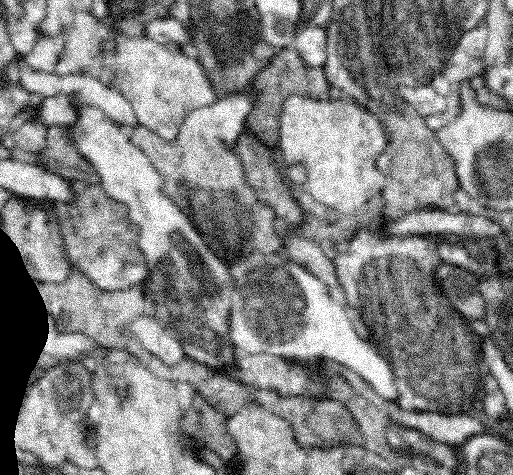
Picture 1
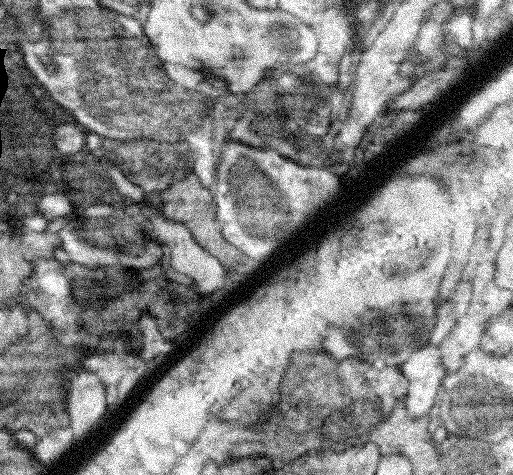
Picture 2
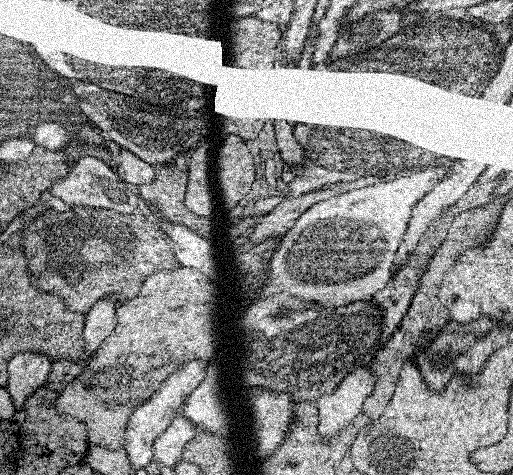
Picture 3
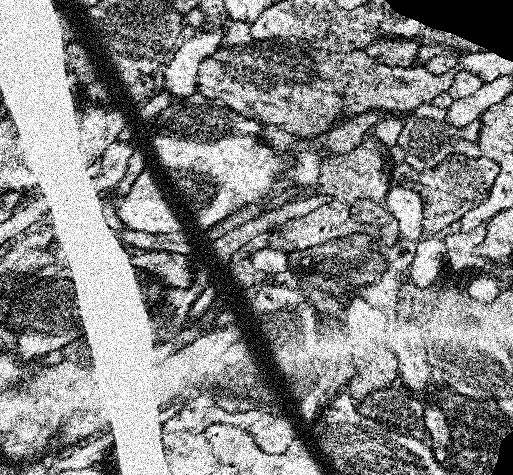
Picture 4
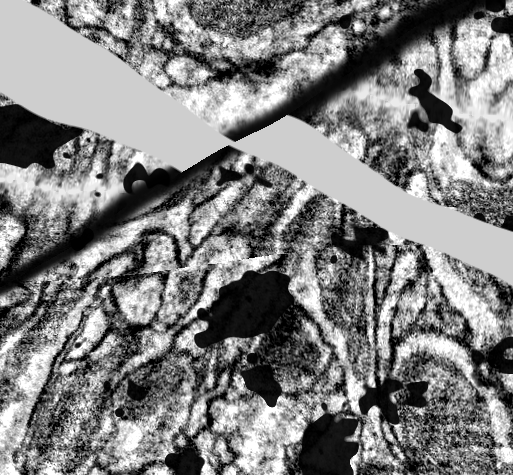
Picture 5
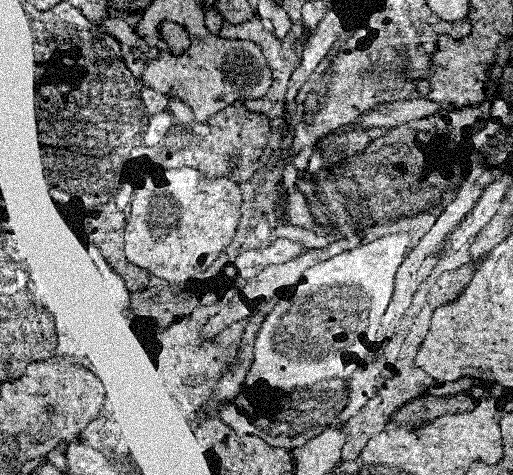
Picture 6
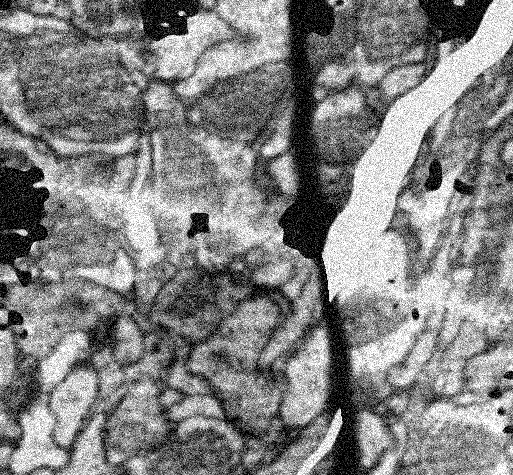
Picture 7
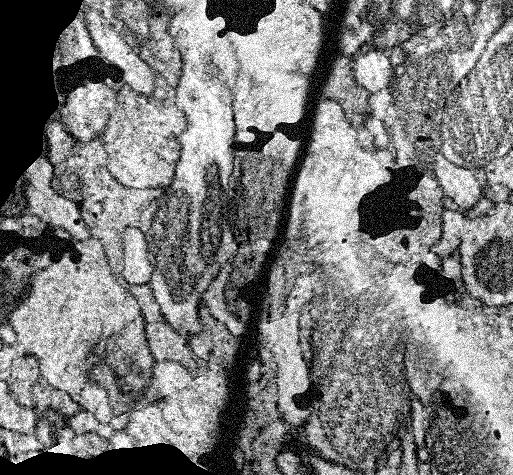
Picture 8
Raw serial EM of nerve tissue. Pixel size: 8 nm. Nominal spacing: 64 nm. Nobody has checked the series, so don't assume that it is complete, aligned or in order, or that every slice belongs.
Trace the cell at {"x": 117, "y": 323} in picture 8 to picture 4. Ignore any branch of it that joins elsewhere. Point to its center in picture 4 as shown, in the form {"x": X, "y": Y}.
{"x": 128, "y": 33}

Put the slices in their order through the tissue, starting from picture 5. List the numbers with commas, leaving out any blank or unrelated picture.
5, 7, 4, 2, 6, 3, 1, 8

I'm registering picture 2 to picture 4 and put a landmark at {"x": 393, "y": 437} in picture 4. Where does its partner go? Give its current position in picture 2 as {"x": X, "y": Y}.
{"x": 139, "y": 134}

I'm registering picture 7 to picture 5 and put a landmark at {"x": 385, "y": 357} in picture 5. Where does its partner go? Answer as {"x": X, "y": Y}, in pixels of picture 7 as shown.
{"x": 139, "y": 127}

